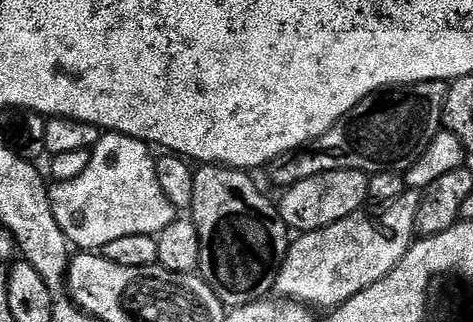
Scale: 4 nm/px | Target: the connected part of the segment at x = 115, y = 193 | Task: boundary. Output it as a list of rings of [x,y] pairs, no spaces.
[[[121,132],[111,133],[112,148],[100,146],[92,152],[90,162],[78,178],[62,180],[51,189],[54,218],[58,218],[58,226],[68,235],[68,241],[80,250],[103,250],[110,242],[118,238],[126,238],[129,234],[146,234],[156,236],[172,220],[177,219],[177,209],[173,207],[159,184],[156,172],[157,161],[152,156],[153,149],[138,137],[127,136]]]

